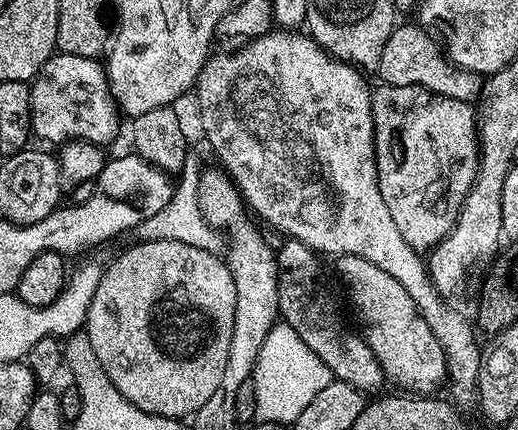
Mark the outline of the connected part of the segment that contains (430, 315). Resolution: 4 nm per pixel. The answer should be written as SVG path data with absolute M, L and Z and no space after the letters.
M272 30L267 36L261 36L250 41L237 50L227 51L225 54L211 55L202 67L202 72L198 76L196 93L198 92L198 108L202 111L202 132L206 135L208 143L214 147L214 152L218 155L218 160L223 169L228 173L231 180L238 185L242 199L248 205L251 213L259 212L268 223L274 228L279 228L283 237L291 240L304 242L310 249L319 254L327 252L331 258L340 256L355 256L356 258L368 258L375 266L380 266L380 270L385 270L408 290L412 302L416 302L419 312L421 312L424 322L432 326L432 334L442 341L442 349L446 351L446 371L448 373L448 393L449 399L454 406L461 411L469 412L479 405L479 376L482 370L483 351L481 345L476 342L476 330L471 322L460 312L456 312L449 304L447 297L441 296L436 290L436 286L430 277L430 271L423 257L408 242L404 242L400 230L396 230L396 222L392 222L392 214L388 214L388 206L384 206L384 198L380 194L378 185L378 167L376 166L376 154L374 153L374 119L372 118L372 88L366 85L367 77L352 64L346 64L342 60L337 60L329 52L325 52L316 41L302 30Z

